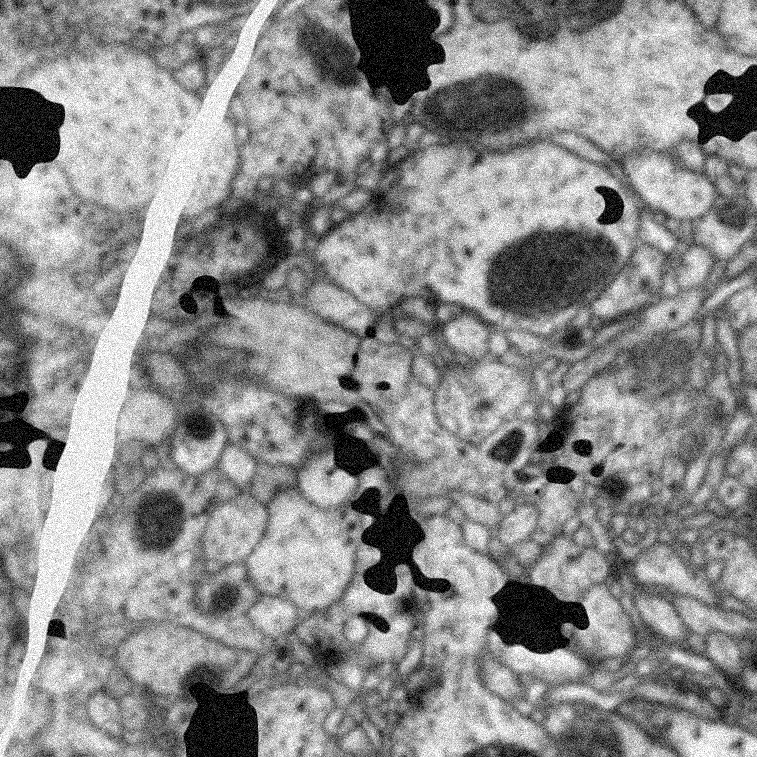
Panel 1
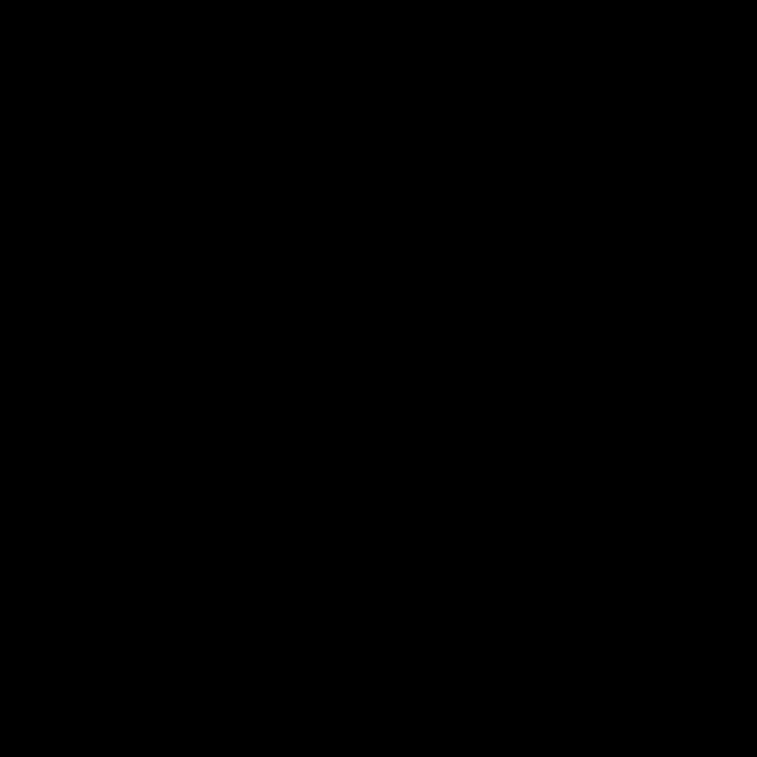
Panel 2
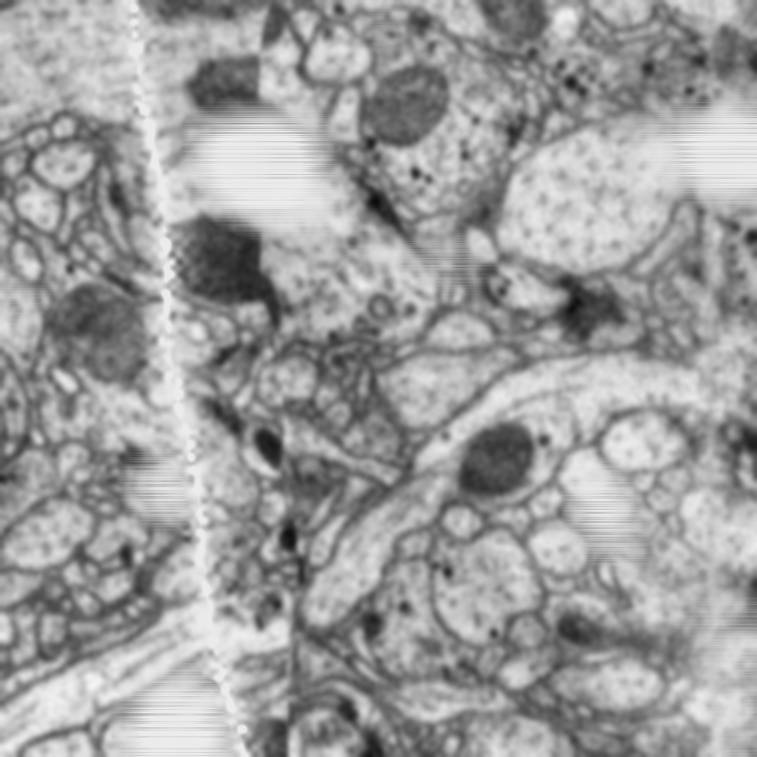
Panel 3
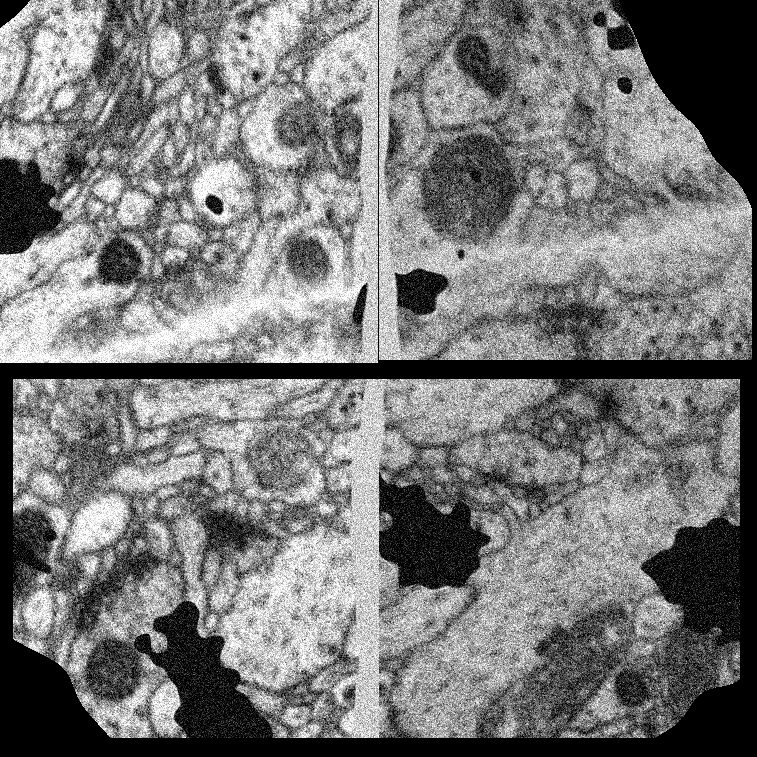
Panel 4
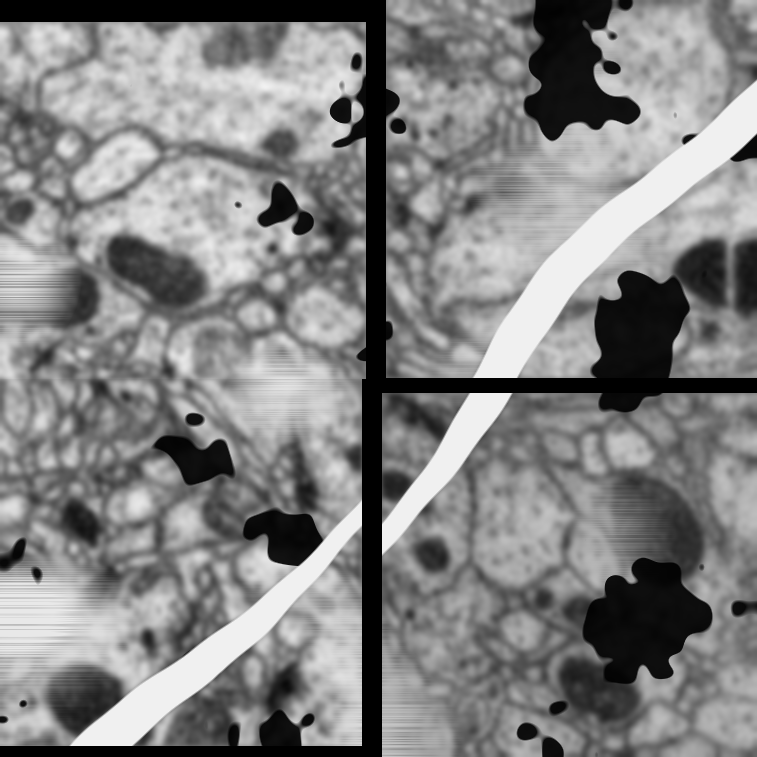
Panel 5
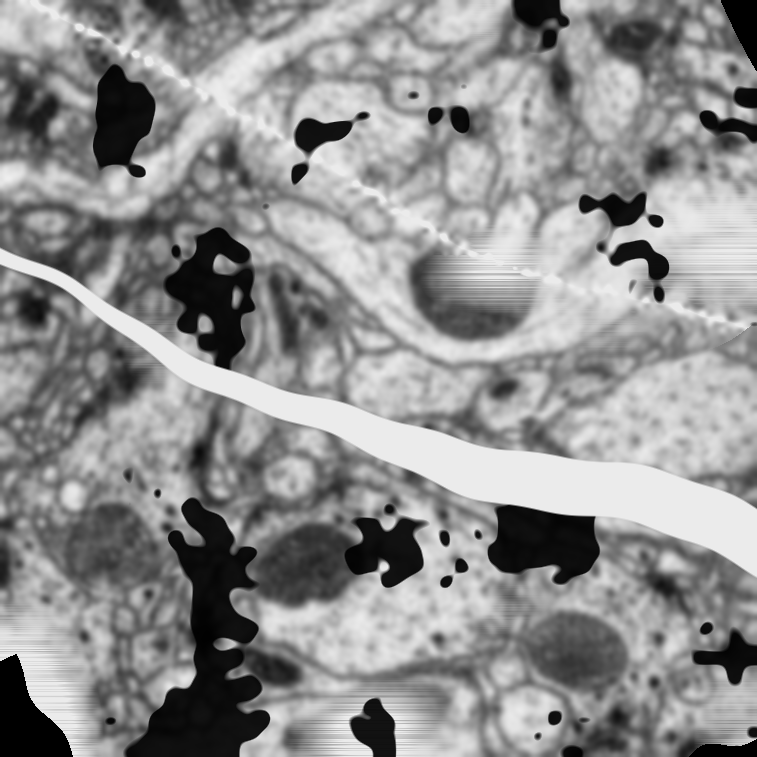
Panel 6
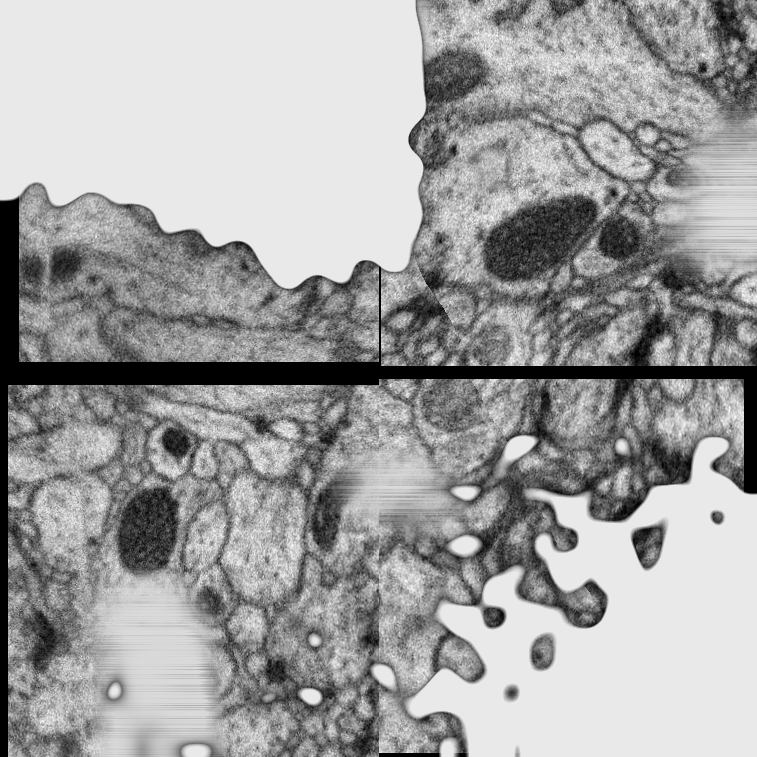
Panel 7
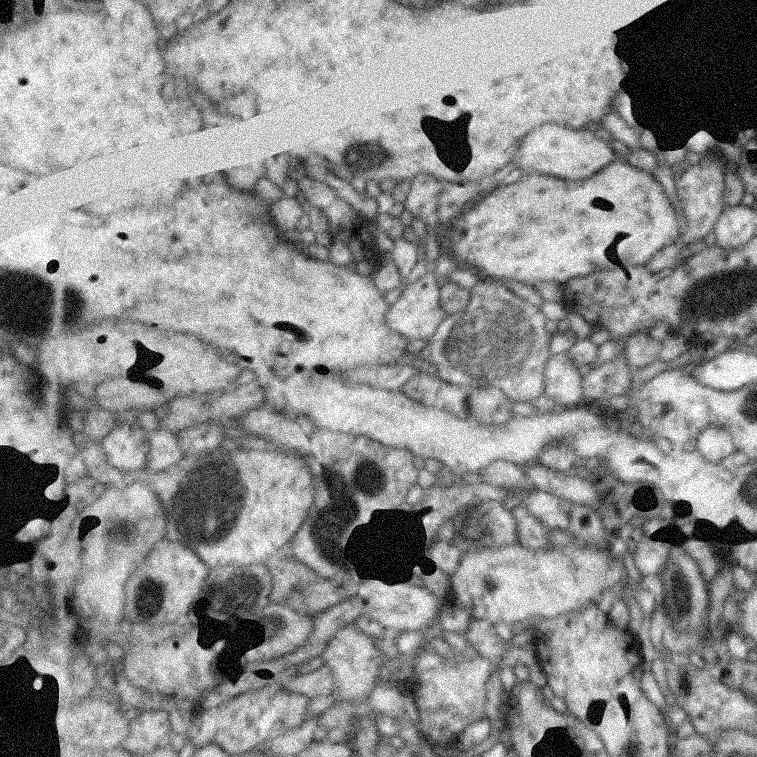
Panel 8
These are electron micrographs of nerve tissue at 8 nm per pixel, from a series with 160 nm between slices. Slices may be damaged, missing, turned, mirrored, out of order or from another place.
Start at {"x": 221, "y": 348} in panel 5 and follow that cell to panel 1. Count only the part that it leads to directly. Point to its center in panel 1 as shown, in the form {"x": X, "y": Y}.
{"x": 472, "y": 402}

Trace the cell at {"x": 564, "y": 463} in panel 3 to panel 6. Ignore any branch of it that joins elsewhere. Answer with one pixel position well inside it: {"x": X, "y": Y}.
{"x": 512, "y": 230}

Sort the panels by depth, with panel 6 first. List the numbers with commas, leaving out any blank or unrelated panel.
6, 3, 1, 7, 5, 8, 4

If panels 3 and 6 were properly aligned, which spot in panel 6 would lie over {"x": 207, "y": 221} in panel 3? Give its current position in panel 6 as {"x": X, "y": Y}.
{"x": 297, "y": 608}

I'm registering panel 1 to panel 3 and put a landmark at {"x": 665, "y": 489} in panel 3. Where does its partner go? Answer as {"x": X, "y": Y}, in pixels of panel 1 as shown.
{"x": 127, "y": 471}

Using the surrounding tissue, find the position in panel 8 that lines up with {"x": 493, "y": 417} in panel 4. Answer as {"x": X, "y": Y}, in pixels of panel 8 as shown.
{"x": 344, "y": 283}

